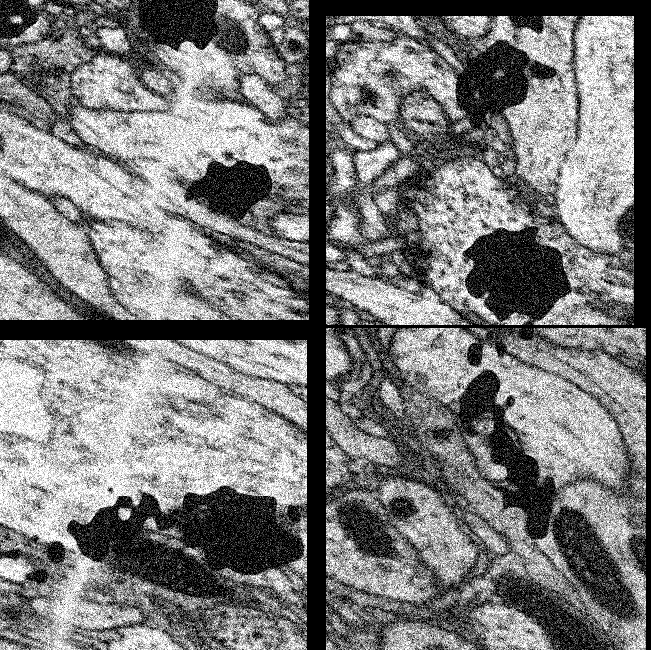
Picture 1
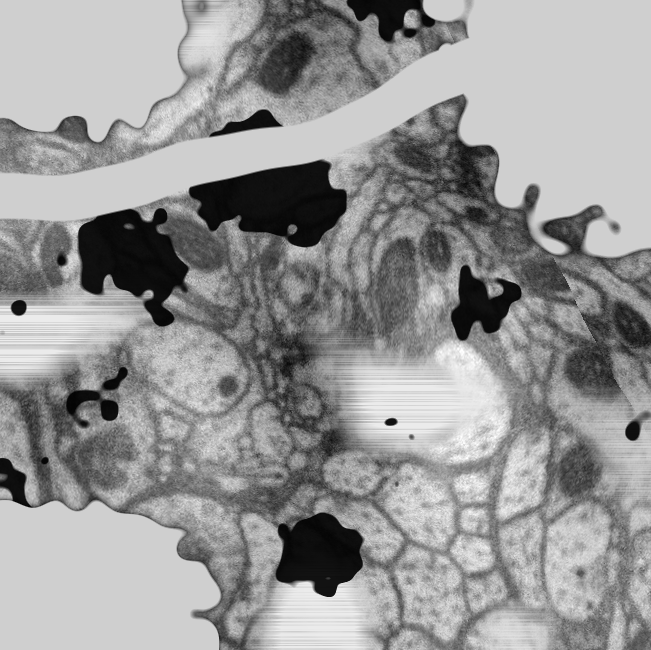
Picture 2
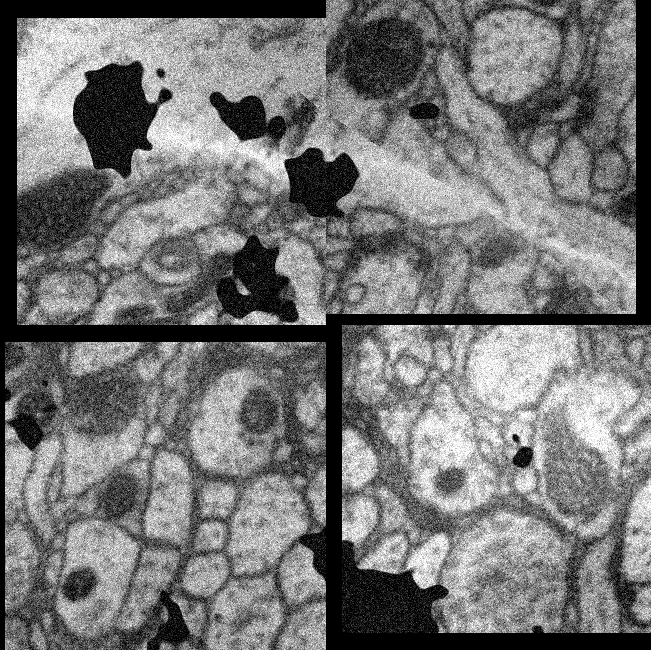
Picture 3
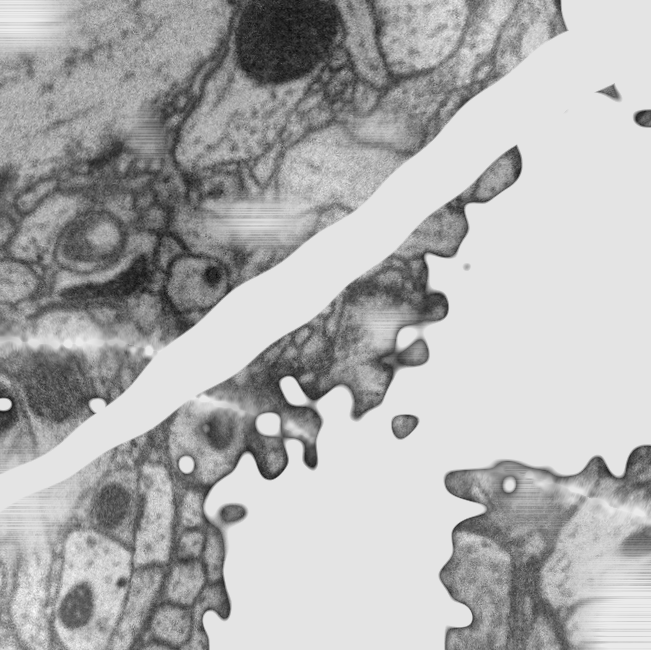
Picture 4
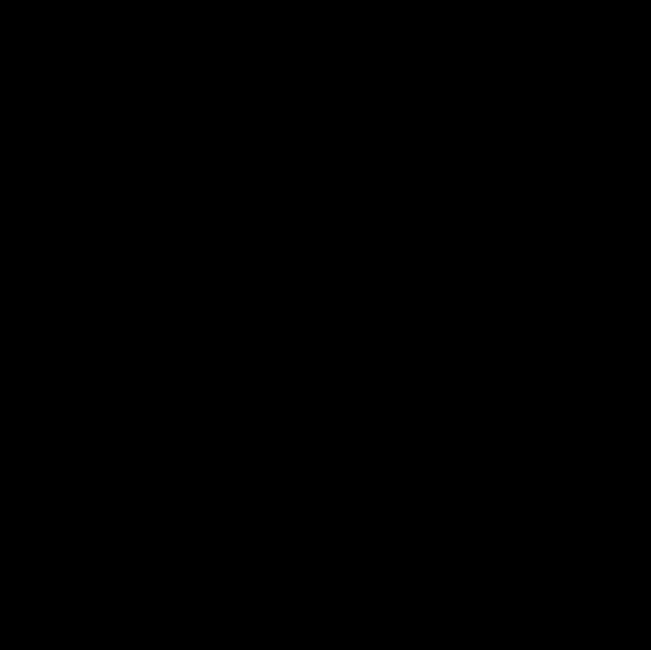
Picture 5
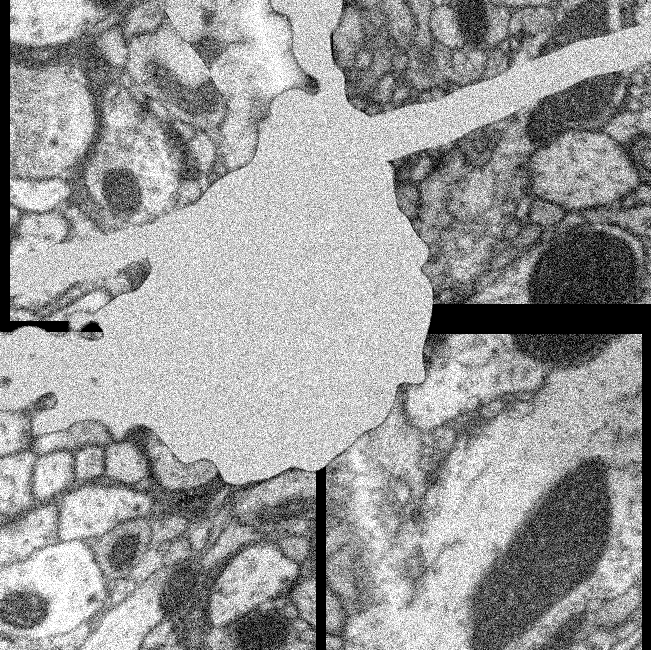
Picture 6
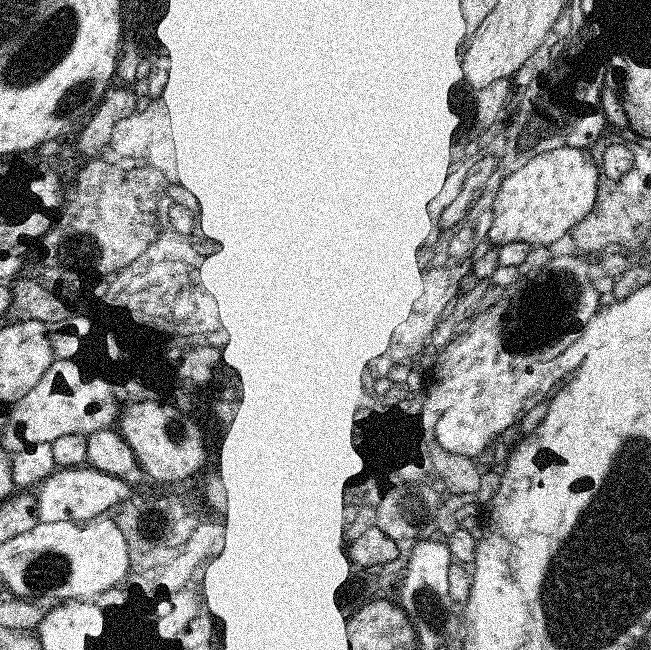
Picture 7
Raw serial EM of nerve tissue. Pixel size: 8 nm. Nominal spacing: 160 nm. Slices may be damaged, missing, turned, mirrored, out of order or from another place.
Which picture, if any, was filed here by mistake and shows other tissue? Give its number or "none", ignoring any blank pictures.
1

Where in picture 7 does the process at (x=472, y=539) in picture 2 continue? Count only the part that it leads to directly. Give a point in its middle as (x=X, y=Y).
(x=29, y=465)

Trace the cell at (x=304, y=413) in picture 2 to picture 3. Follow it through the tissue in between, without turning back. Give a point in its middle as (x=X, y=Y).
(x=387, y=267)

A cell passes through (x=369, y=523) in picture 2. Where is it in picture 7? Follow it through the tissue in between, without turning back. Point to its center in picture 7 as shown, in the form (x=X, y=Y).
(x=8, y=363)

